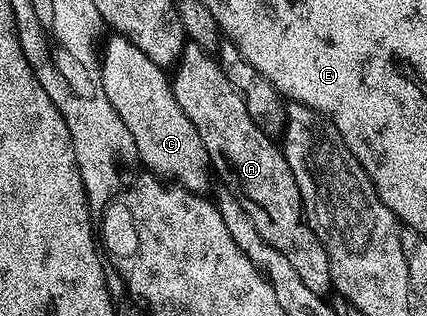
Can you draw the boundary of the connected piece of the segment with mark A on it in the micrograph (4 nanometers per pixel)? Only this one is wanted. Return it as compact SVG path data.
M187 43L172 70L171 84L175 103L179 103L183 115L195 123L199 139L203 139L203 147L207 147L212 172L216 176L218 173L226 181L222 182L229 192L237 196L243 211L247 211L251 223L255 223L255 231L259 231L259 235L263 235L265 242L275 247L279 255L289 260L291 268L310 291L328 294L333 280L327 251L313 234L305 216L295 175L291 175L291 167L287 167L280 144L270 134L264 133L251 115L247 115L239 91L227 83L227 75L223 75L216 56L208 49Z

